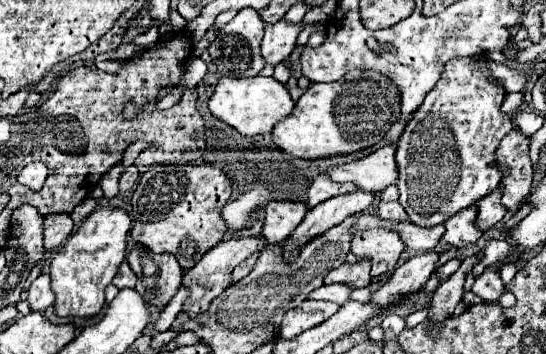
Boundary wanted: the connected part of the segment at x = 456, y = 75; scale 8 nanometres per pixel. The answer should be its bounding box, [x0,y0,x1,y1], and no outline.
[395,56,513,228]

